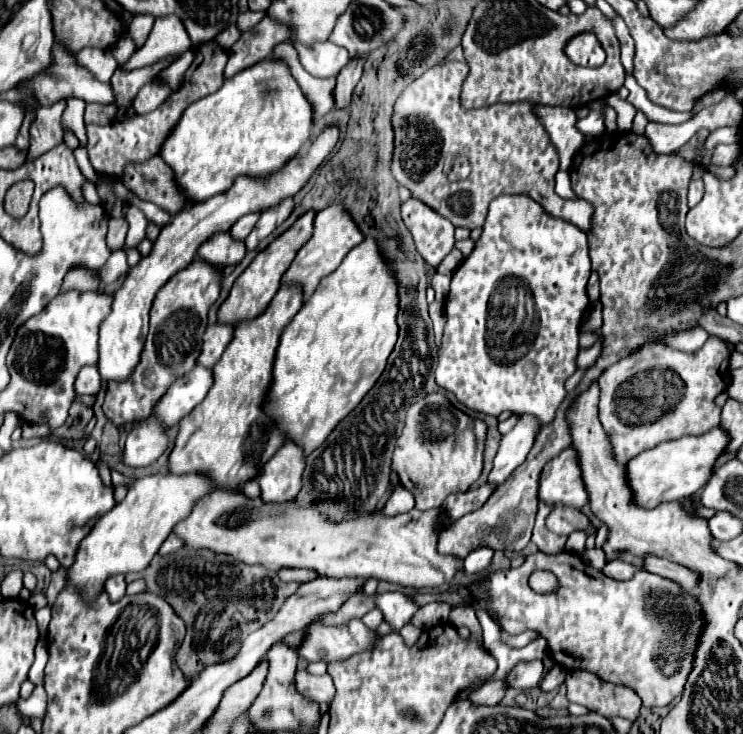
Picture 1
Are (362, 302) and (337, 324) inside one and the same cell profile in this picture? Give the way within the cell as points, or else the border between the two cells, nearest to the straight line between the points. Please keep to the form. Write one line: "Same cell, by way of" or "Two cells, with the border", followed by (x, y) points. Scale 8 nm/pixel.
Same cell, by way of (359, 307)

